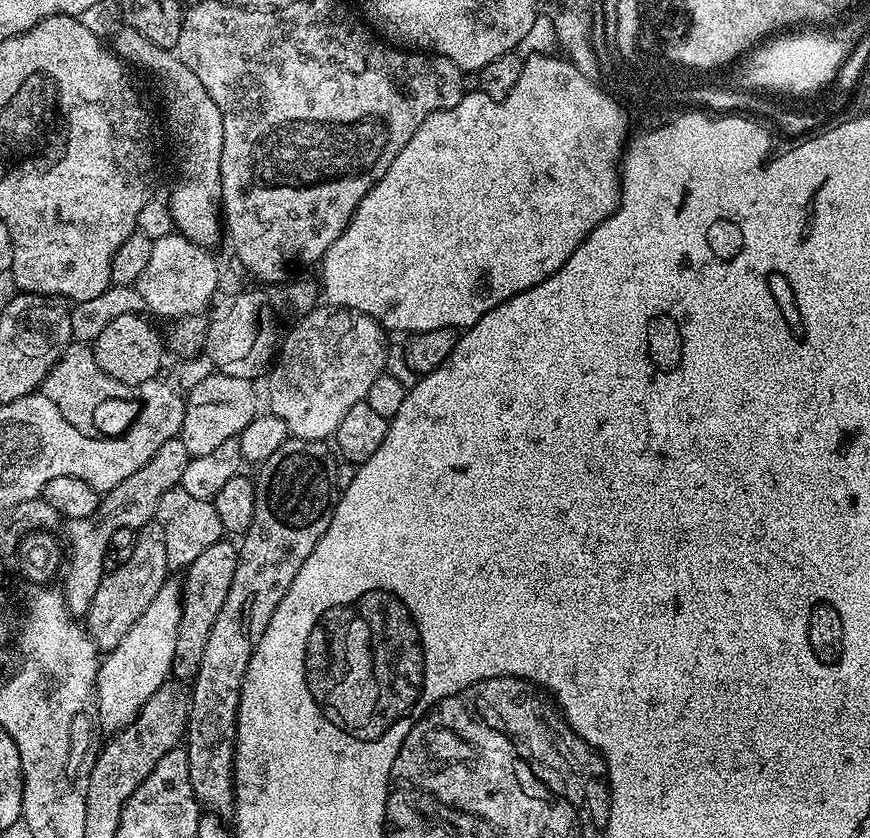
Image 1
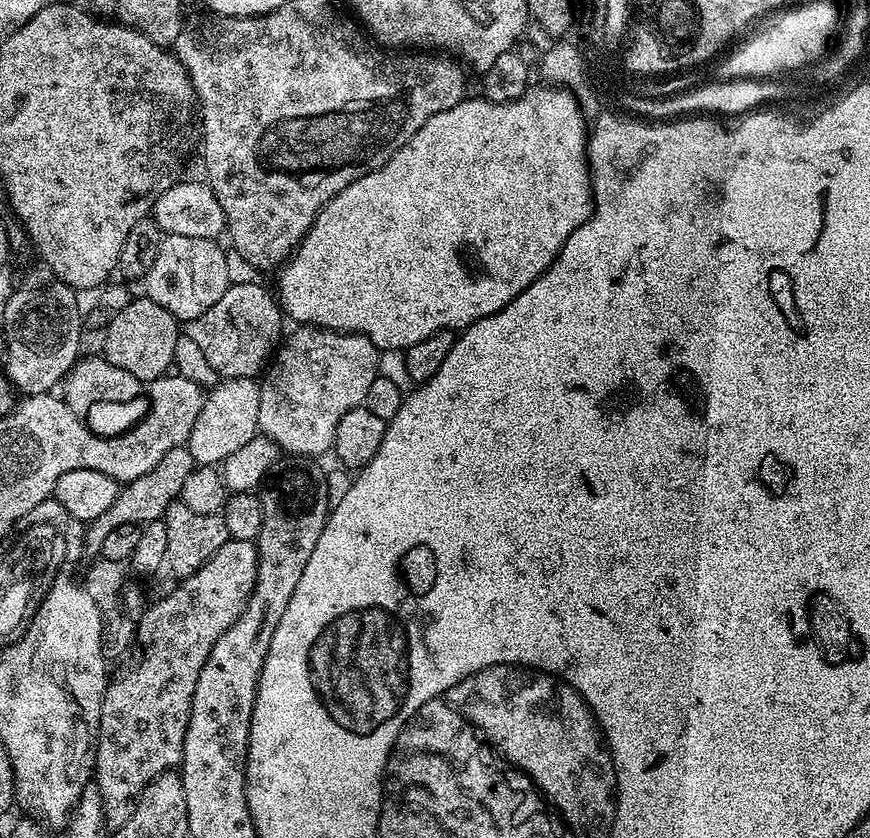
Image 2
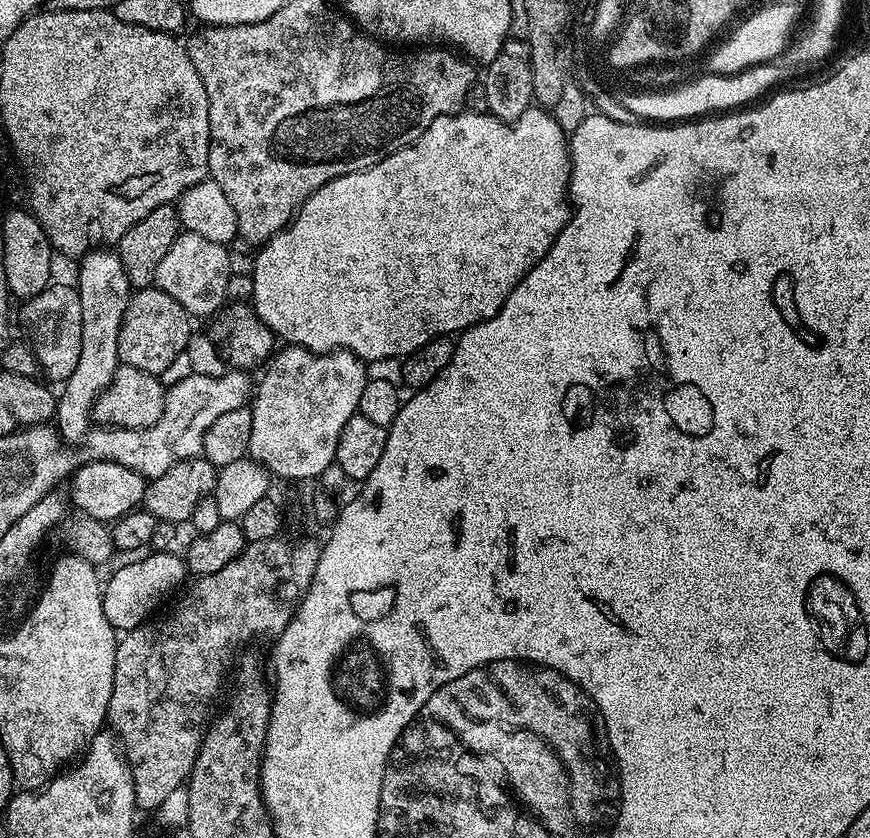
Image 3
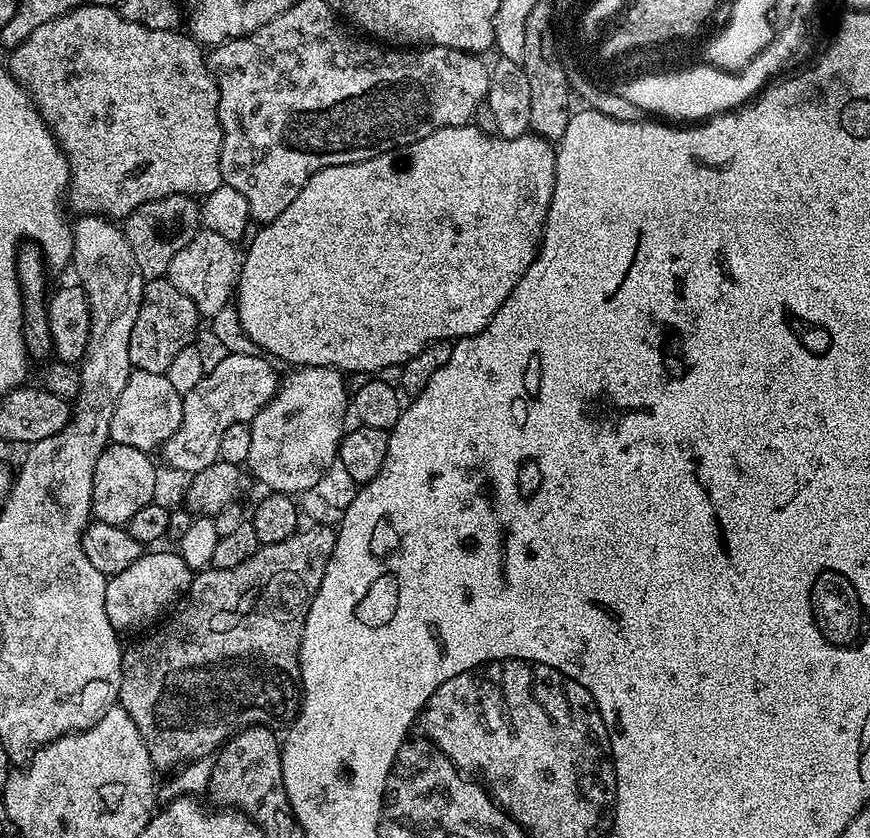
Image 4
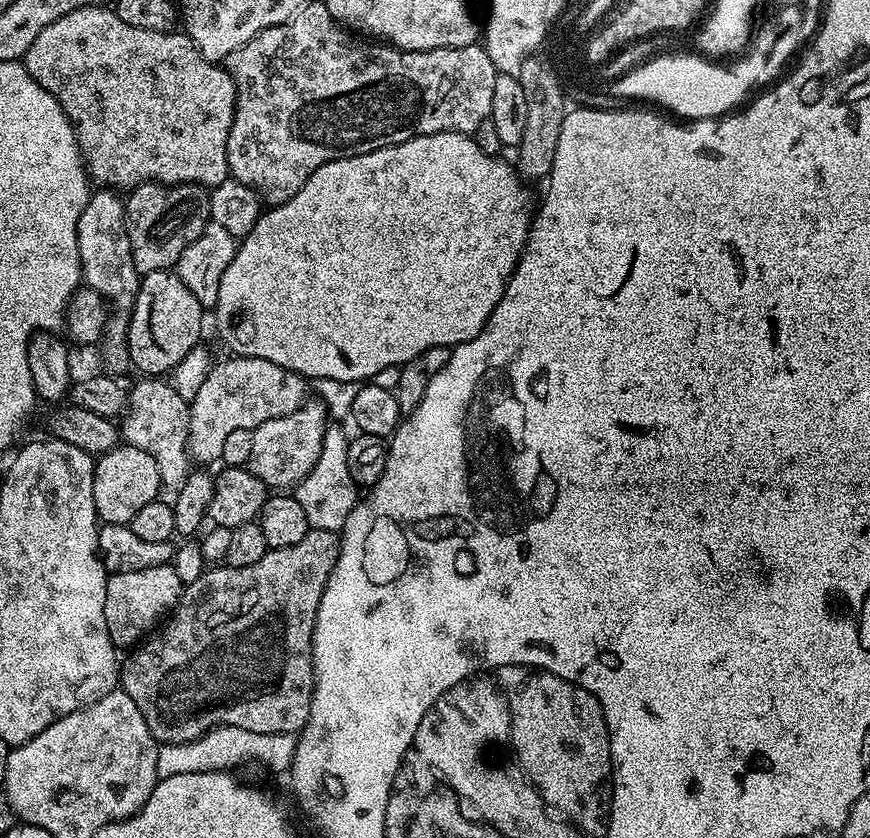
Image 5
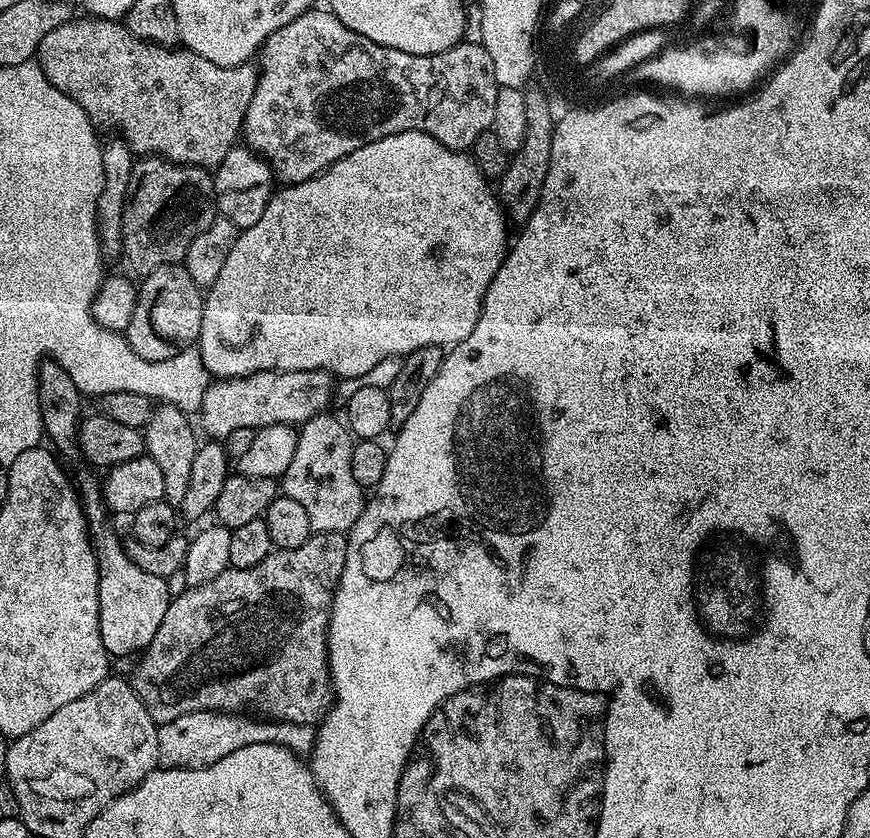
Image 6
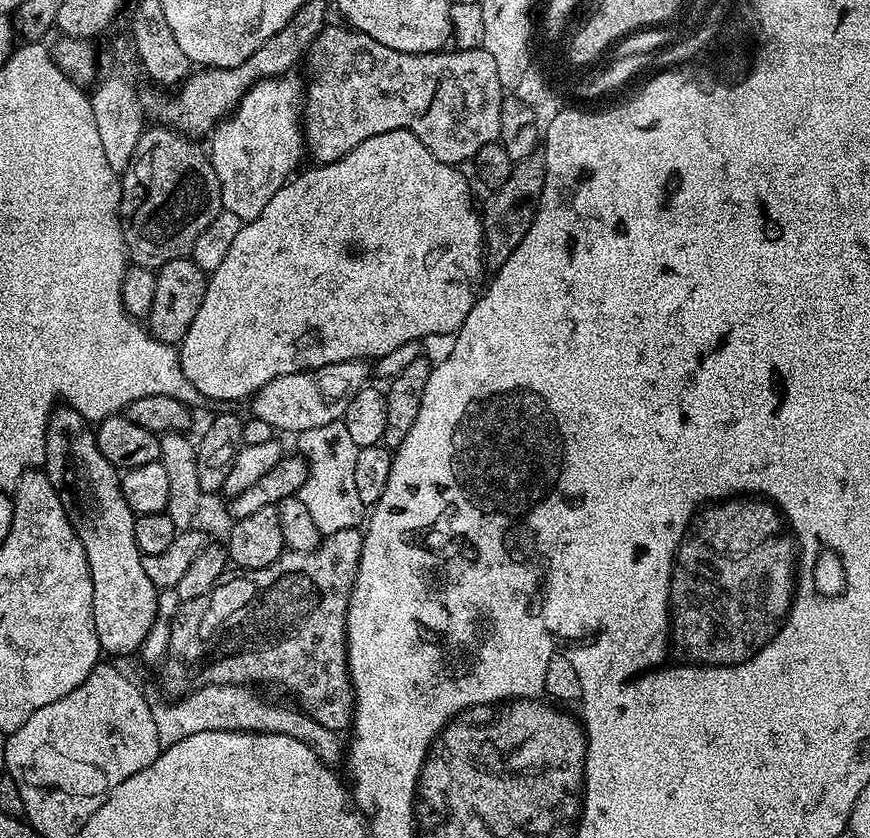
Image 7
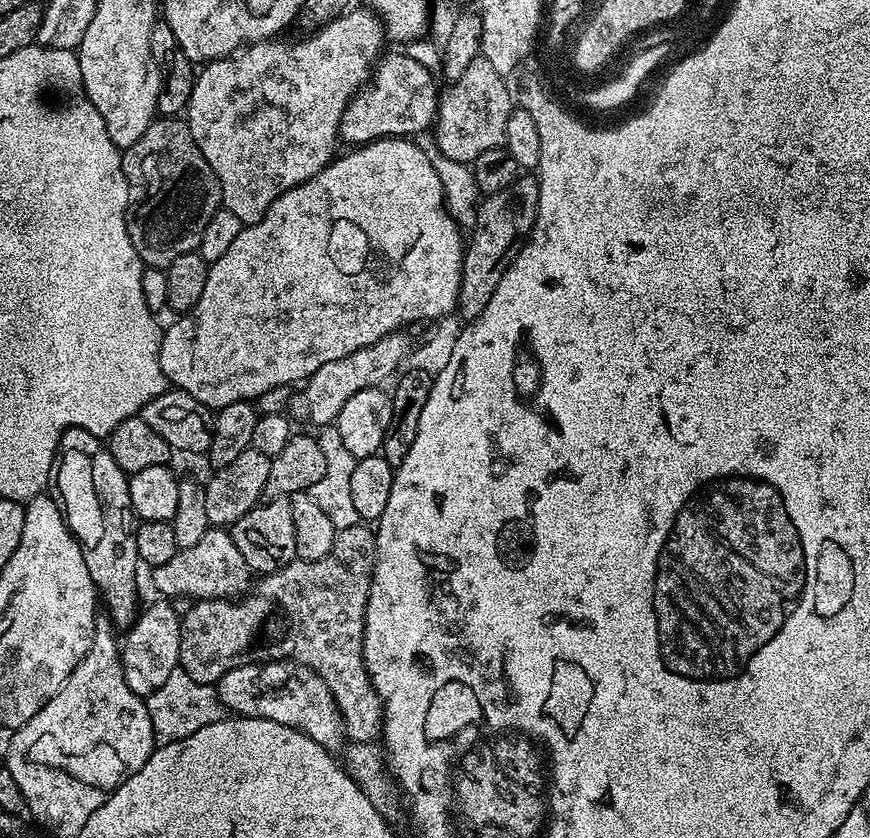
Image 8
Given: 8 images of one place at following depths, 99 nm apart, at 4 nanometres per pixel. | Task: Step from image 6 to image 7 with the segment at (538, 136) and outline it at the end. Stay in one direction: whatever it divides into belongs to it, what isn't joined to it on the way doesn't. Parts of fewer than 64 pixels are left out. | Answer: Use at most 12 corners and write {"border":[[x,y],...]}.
{"border":[[543,155],[515,161],[482,208],[484,262],[518,250],[540,207]]}

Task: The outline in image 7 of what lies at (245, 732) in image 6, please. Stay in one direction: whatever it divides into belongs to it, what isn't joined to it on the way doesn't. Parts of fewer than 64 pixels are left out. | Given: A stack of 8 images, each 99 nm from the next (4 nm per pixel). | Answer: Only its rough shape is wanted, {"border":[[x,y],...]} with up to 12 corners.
{"border":[[207,684],[155,701],[161,745],[206,730],[286,734],[326,765],[341,733],[242,684]]}

